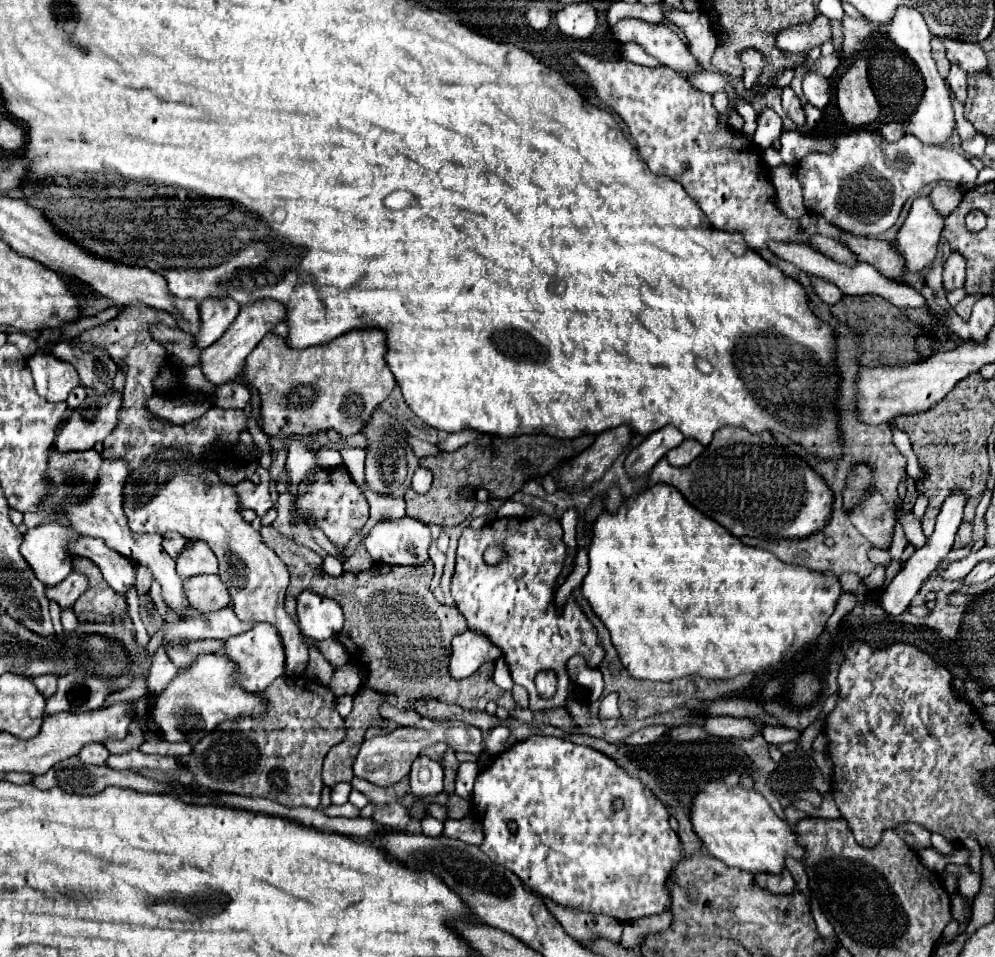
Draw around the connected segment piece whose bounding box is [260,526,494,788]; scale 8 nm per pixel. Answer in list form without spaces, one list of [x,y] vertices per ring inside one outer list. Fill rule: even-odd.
[[[261,526],[260,534],[266,545],[278,554],[278,558],[290,570],[288,598],[296,598],[302,590],[312,590],[336,600],[342,606],[344,628],[336,640],[348,648],[350,658],[364,670],[364,684],[354,696],[354,708],[346,718],[346,740],[336,744],[324,760],[322,780],[326,786],[332,788],[338,782],[352,782],[352,762],[360,744],[364,742],[366,728],[372,722],[384,720],[378,714],[378,706],[382,702],[406,710],[416,698],[434,698],[466,710],[484,710],[484,706],[492,700],[492,678],[488,676],[492,676],[494,664],[484,664],[484,668],[478,668],[464,680],[456,680],[448,672],[452,654],[450,642],[456,634],[468,630],[468,624],[464,616],[460,616],[458,608],[448,608],[434,598],[430,590],[434,566],[430,562],[420,568],[376,564],[368,572],[344,572],[342,576],[332,578],[320,572],[322,558],[310,548],[296,544],[294,540],[276,532],[272,526]]]

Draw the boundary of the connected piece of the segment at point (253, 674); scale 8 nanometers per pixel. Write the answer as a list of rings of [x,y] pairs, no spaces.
[[[254,624],[250,632],[244,632],[240,636],[232,636],[224,642],[224,654],[238,666],[238,684],[246,692],[260,692],[268,684],[272,684],[280,674],[284,674],[284,646],[280,642],[280,636],[276,634],[276,628],[270,624]]]

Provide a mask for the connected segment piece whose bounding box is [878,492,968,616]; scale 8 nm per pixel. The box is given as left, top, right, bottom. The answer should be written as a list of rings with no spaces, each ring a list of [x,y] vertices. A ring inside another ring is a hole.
[[[952,492],[952,496],[948,496],[948,500],[944,500],[942,508],[940,508],[940,514],[936,518],[936,528],[932,532],[932,536],[926,540],[926,544],[914,552],[914,556],[904,564],[904,568],[896,574],[896,578],[886,586],[886,590],[880,594],[880,600],[878,600],[878,606],[890,614],[890,616],[898,616],[902,614],[908,606],[910,606],[910,600],[916,596],[916,592],[920,590],[920,584],[944,562],[946,554],[952,550],[952,542],[954,542],[954,536],[956,536],[956,530],[958,526],[962,524],[962,514],[964,514],[964,506],[968,502],[968,496],[964,496],[964,492]]]

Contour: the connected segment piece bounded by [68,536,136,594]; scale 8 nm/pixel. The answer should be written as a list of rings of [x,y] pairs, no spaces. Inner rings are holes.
[[[78,536],[74,544],[68,546],[68,552],[72,556],[92,560],[116,594],[126,594],[128,590],[136,588],[136,574],[132,562],[120,556],[120,552],[108,548],[100,538]]]

